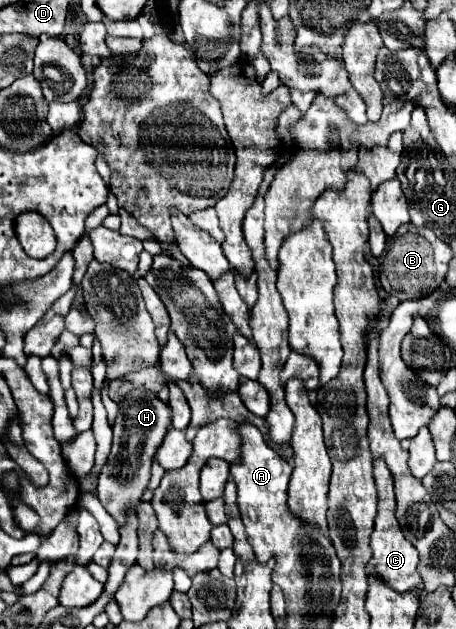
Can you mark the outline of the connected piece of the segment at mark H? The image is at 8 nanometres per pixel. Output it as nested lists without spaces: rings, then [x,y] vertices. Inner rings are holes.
[[[132,389],[126,399],[118,403],[118,407],[118,417],[112,423],[112,451],[98,477],[98,499],[104,509],[122,525],[126,521],[126,511],[136,509],[140,495],[150,481],[152,457],[156,455],[156,449],[162,445],[162,439],[170,427],[170,407],[162,403],[156,393],[146,389]]]

